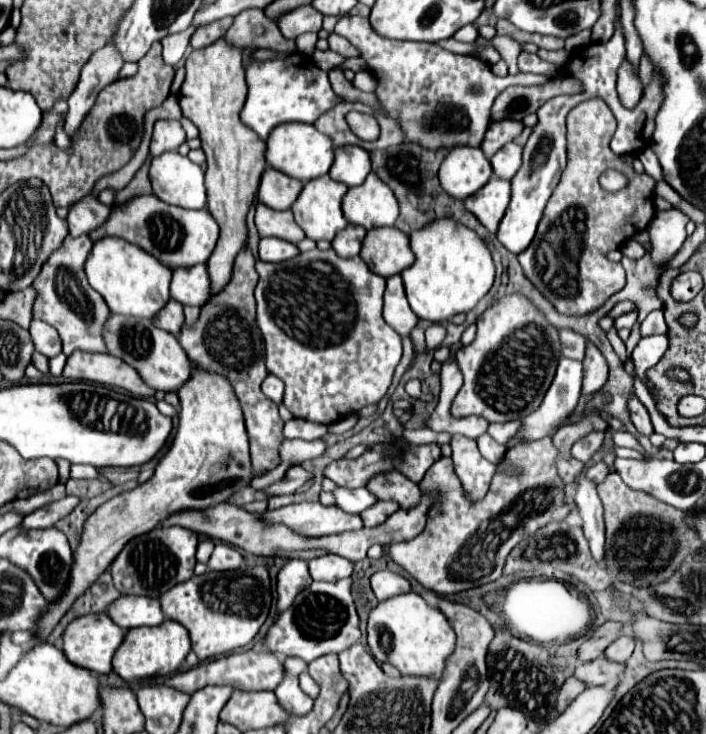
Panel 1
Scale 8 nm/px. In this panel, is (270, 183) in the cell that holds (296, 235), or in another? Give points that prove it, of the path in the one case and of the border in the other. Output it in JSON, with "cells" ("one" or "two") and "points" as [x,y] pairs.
{"cells":"two","points":[[259,202],[263,203],[263,205],[267,205],[267,207],[270,207],[271,209],[276,209],[277,211],[291,209]]}

